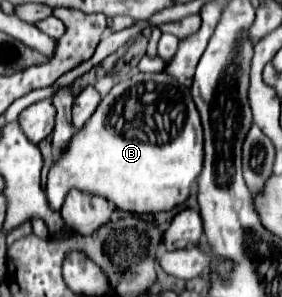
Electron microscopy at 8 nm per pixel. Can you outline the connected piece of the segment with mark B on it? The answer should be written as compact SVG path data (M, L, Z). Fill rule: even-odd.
M136 73L130 79L120 81L100 101L92 119L88 119L82 131L76 131L66 143L64 151L54 159L46 195L52 209L60 209L68 191L80 189L90 195L100 195L112 201L120 211L128 213L160 213L170 211L190 195L190 185L202 169L202 125L190 89L180 85L168 73Z

